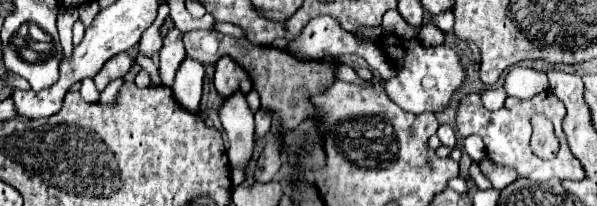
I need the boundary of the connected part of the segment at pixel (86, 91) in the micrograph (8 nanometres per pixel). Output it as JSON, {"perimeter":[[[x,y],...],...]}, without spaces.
{"perimeter":[[[84,79],[82,81],[82,88],[80,88],[80,94],[82,94],[82,98],[86,102],[98,102],[98,98],[100,98],[100,92],[98,92],[98,88],[94,86],[94,82],[92,79]]]}

